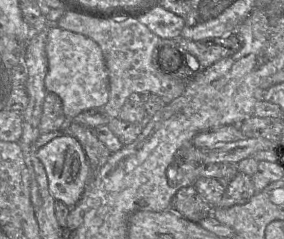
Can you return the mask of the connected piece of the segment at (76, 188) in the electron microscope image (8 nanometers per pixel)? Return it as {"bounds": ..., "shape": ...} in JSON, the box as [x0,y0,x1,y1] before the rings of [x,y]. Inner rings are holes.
{"bounds":[37,134,89,208],"shape":[[[62,134],[37,151],[43,164],[50,193],[69,208],[80,200],[88,183],[89,165],[87,156],[79,141]]]}

